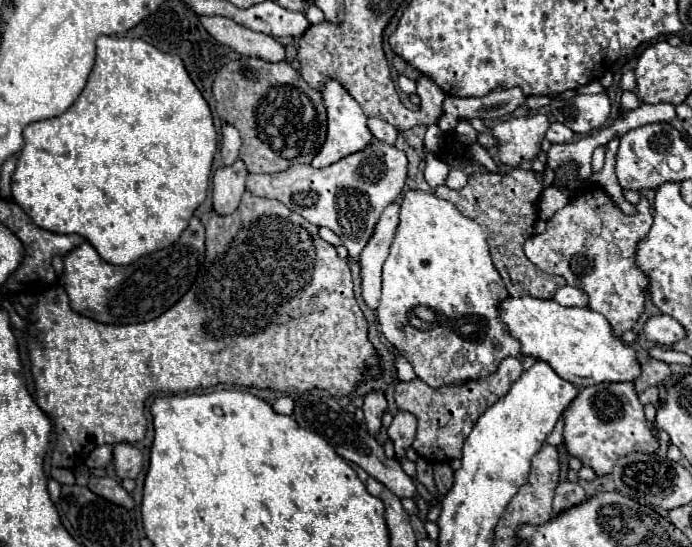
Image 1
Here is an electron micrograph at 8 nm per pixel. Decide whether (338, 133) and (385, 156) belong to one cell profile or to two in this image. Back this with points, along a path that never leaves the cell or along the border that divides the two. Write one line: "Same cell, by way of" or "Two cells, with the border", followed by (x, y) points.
Two cells, with the border (311, 164), (315, 169), (324, 169), (353, 153), (363, 151), (374, 140)

